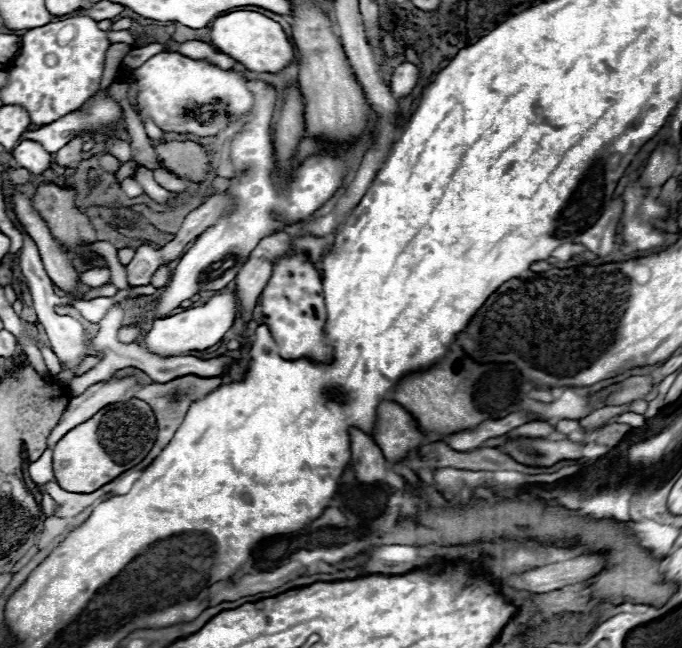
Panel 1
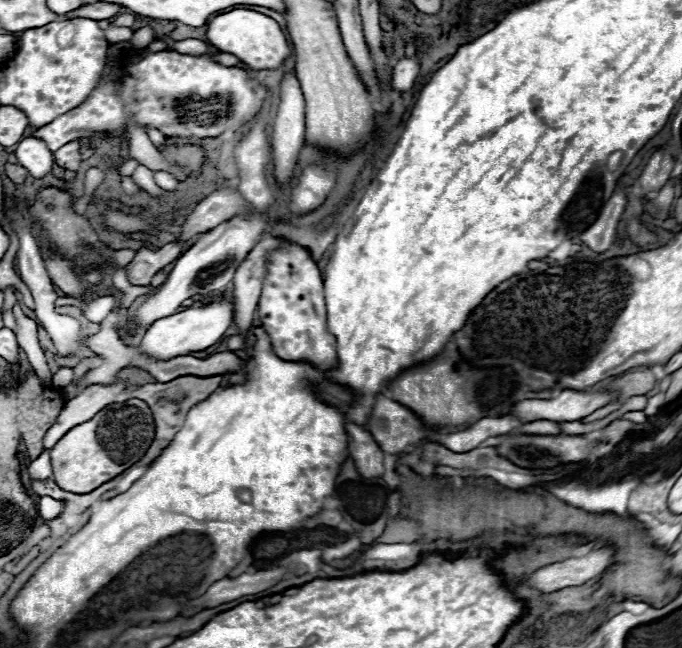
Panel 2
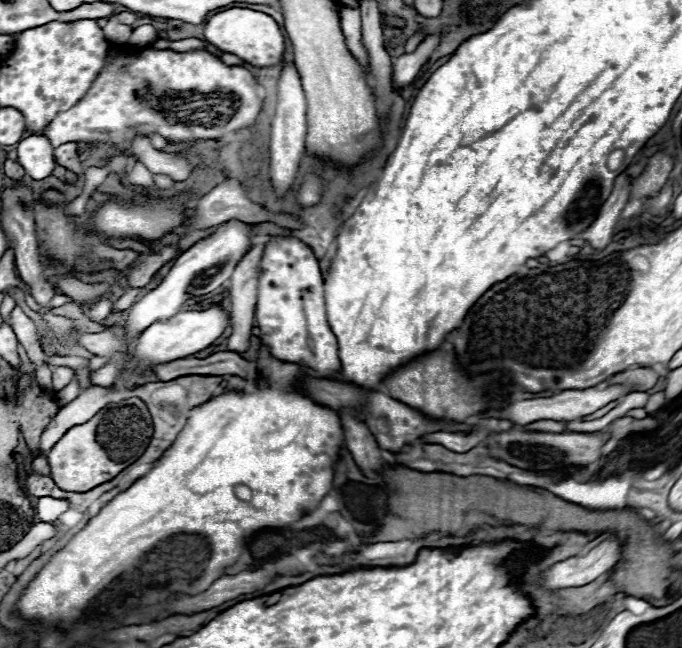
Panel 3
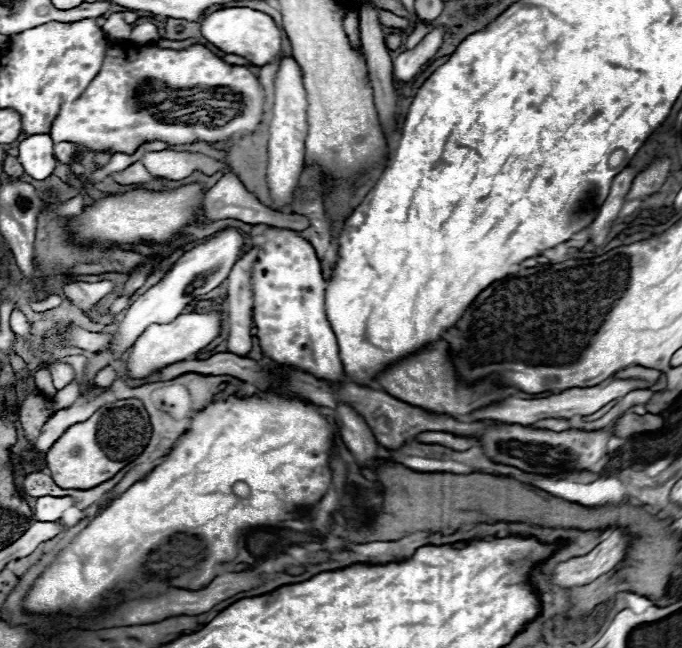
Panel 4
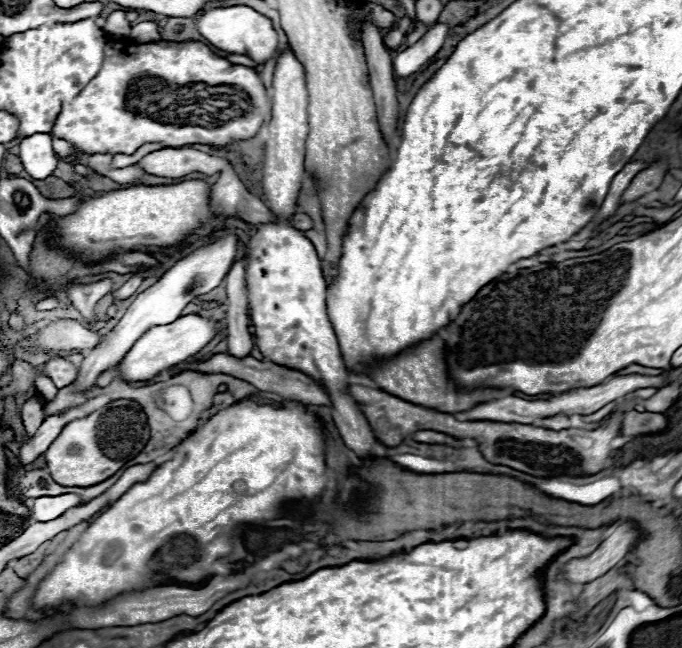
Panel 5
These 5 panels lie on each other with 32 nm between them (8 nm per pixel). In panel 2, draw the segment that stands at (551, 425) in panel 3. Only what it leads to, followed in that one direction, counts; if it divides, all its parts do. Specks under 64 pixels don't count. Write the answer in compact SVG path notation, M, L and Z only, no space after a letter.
M536 420L536 422L522 424L516 432L522 432L522 434L560 434L562 428L558 422L552 422L552 420Z

